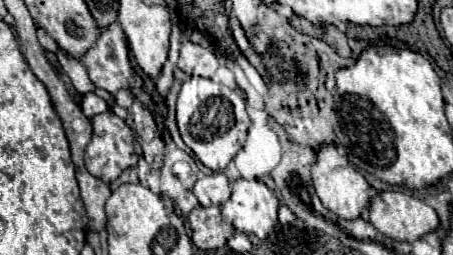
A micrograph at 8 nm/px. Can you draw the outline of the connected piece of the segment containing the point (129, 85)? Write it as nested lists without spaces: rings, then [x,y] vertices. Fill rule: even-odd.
[[[111,24],[99,36],[99,40],[95,42],[95,46],[83,56],[83,62],[87,66],[87,72],[89,72],[91,82],[95,86],[105,88],[111,94],[115,94],[117,90],[125,88],[125,90],[129,90],[133,94],[135,100],[139,100],[139,94],[145,94],[145,86],[143,86],[141,76],[135,74],[135,70],[129,64],[129,48],[127,48],[127,42],[125,42],[125,36],[123,36],[123,30],[121,30],[119,24]]]

